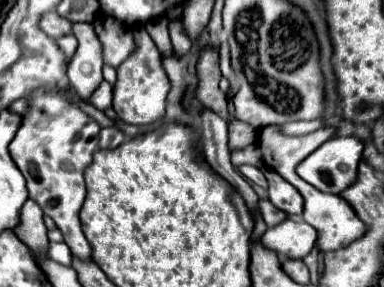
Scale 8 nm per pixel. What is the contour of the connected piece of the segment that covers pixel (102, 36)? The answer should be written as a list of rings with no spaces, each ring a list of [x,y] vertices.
[[[98,17],[96,33],[104,47],[104,63],[112,67],[118,67],[134,49],[132,31],[112,17]]]

